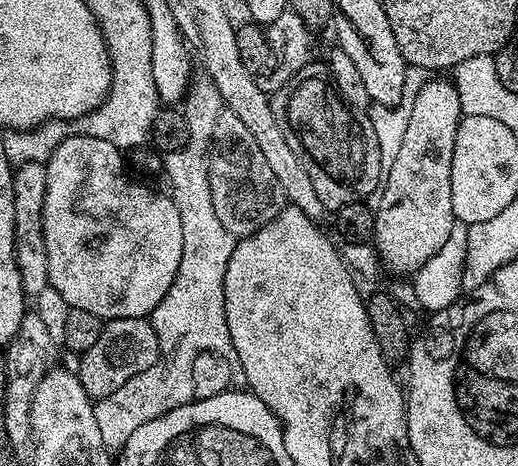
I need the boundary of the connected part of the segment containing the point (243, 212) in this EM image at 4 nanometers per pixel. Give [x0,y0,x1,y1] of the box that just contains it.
[207,109,285,237]

